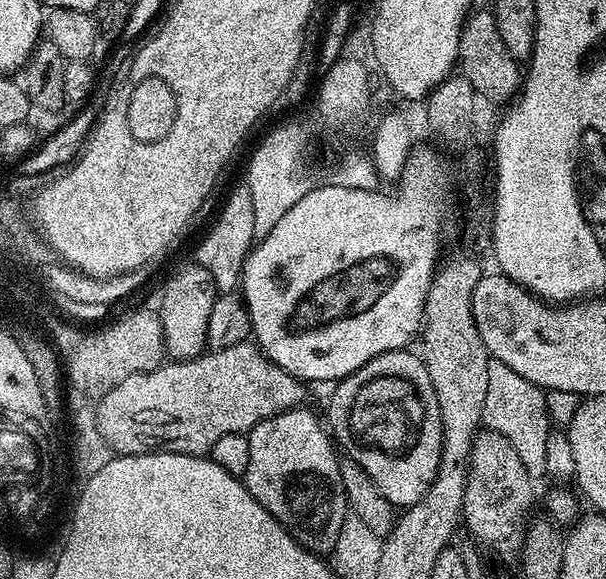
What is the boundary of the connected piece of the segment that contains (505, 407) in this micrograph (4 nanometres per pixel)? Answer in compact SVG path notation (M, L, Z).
M492 360L489 362L489 391L483 403L483 424L490 431L509 438L513 450L525 462L525 470L532 478L547 476L545 466L545 446L549 442L549 434L553 430L553 421L547 415L547 397L544 389L533 382L521 378L517 370L509 370L505 362Z

